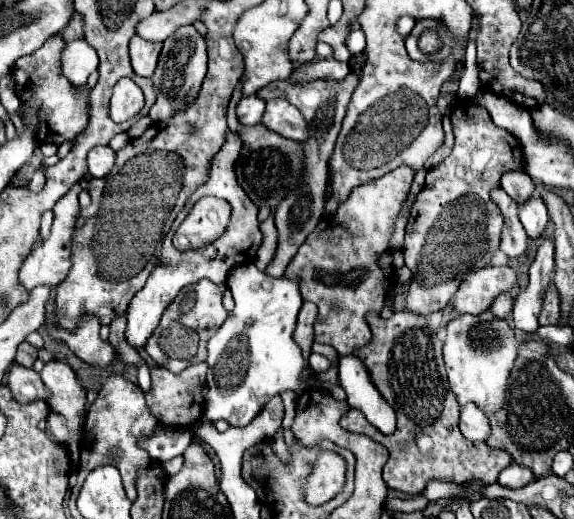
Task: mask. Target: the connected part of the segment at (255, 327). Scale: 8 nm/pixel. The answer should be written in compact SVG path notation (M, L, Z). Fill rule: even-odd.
M247 264L235 266L235 270L227 274L227 288L233 294L235 308L207 344L209 392L205 396L205 418L213 422L225 420L229 426L247 426L275 394L283 394L287 390L299 394L307 388L319 388L335 400L345 398L339 384L321 382L315 374L309 376L309 382L301 382L307 362L297 342L291 338L303 304L297 280L277 280L257 270L255 264Z

